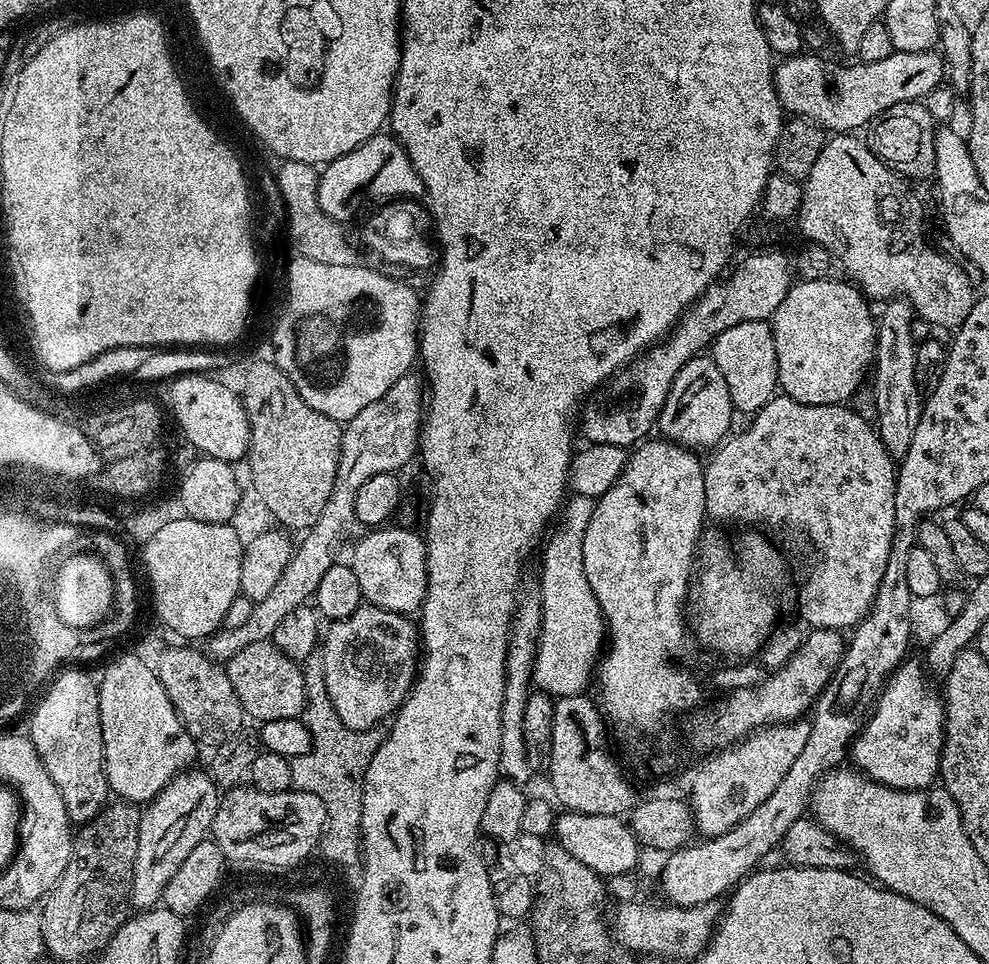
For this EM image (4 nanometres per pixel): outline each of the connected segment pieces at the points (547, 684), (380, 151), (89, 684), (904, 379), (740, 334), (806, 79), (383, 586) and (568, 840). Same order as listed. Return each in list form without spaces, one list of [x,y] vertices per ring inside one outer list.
[[[569,495],[547,537],[548,545],[547,540],[543,545],[538,589],[540,638],[536,642],[532,682],[553,698],[587,693],[588,683],[593,683],[598,661],[606,648],[604,611],[598,606],[598,598],[594,598],[594,590],[590,590],[590,582],[586,582],[586,566],[582,562],[582,542],[595,509],[593,497]]]
[[[377,134],[350,150],[350,154],[342,154],[342,158],[323,165],[318,186],[318,206],[322,206],[330,218],[349,222],[359,214],[364,203],[375,205],[393,198],[416,198],[423,192],[422,178],[414,170],[399,140],[391,134]]]
[[[72,666],[68,670],[47,685],[48,693],[41,698],[32,716],[30,739],[38,750],[42,766],[46,766],[46,774],[54,778],[58,794],[62,794],[62,802],[66,802],[66,814],[73,825],[83,826],[109,803],[110,789],[108,775],[104,773],[100,689],[93,677],[91,680],[86,673],[79,672],[79,667]]]
[[[901,298],[891,299],[881,308],[884,309],[878,312],[876,320],[874,371],[870,376],[872,392],[876,395],[874,424],[889,456],[903,458],[910,450],[914,430],[920,425],[922,407],[922,393],[914,378],[914,358],[918,341],[912,333],[912,321],[917,319],[917,313],[911,302]]]
[[[769,321],[738,322],[738,326],[722,330],[710,345],[710,355],[718,370],[722,370],[722,378],[726,378],[726,390],[730,390],[732,407],[737,413],[755,414],[777,395],[780,382],[778,354]]]
[[[894,50],[890,58],[882,58],[882,62],[870,62],[869,64],[853,62],[849,68],[844,64],[835,64],[832,60],[823,60],[820,57],[823,55],[820,54],[804,55],[785,56],[775,65],[772,77],[776,83],[776,93],[780,99],[781,109],[793,117],[810,120],[832,134],[855,133],[858,130],[855,128],[860,128],[863,124],[864,127],[871,125],[876,117],[890,110],[890,106],[898,106],[902,102],[911,100],[923,101],[924,96],[930,94],[930,90],[934,90],[946,80],[945,59],[936,50],[926,52]]]
[[[381,526],[365,531],[363,533],[365,536],[361,535],[351,545],[353,548],[350,563],[358,578],[358,587],[362,589],[367,603],[378,606],[382,610],[416,614],[424,605],[428,589],[424,537],[419,531],[411,532],[408,528],[392,527]]]
[[[564,810],[557,815],[554,836],[555,839],[560,839],[559,847],[565,848],[574,858],[578,858],[582,866],[590,866],[590,870],[597,872],[601,878],[633,871],[637,867],[636,859],[642,853],[642,845],[632,833],[631,827],[618,816]]]

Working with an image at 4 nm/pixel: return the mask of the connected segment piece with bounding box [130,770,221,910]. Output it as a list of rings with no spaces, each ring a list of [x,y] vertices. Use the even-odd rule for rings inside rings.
[[[185,770],[177,774],[140,813],[138,854],[132,875],[131,907],[147,910],[164,899],[166,882],[174,878],[178,866],[186,862],[186,854],[209,835],[214,814],[220,805],[221,793],[207,771]]]

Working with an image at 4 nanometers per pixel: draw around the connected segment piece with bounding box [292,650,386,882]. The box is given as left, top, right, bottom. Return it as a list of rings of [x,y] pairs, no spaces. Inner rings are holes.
[[[317,650],[311,652],[308,657],[302,662],[304,670],[304,685],[306,686],[306,698],[307,704],[304,706],[302,713],[302,719],[305,724],[308,725],[310,734],[312,735],[312,748],[306,754],[302,754],[302,758],[294,758],[292,760],[292,788],[309,792],[310,794],[318,794],[318,798],[322,798],[322,802],[326,806],[326,814],[328,815],[328,823],[326,825],[327,831],[325,831],[319,845],[318,852],[324,855],[324,860],[328,864],[333,864],[336,868],[341,868],[344,871],[344,876],[352,882],[359,881],[362,875],[362,833],[360,830],[360,823],[362,822],[362,798],[364,797],[364,775],[366,770],[370,766],[370,758],[374,758],[374,754],[378,750],[378,746],[382,746],[386,732],[383,727],[377,726],[375,728],[368,728],[363,732],[362,730],[350,730],[350,726],[346,726],[346,722],[342,722],[342,718],[338,718],[338,710],[334,710],[334,702],[330,702],[330,694],[326,694],[326,674],[324,673],[324,654],[323,651]]]

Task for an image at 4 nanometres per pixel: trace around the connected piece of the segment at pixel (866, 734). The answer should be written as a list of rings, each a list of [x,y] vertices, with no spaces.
[[[919,659],[906,661],[889,678],[868,725],[852,744],[851,763],[871,780],[903,792],[937,783],[944,745],[944,702],[937,685],[935,688],[931,682]]]

